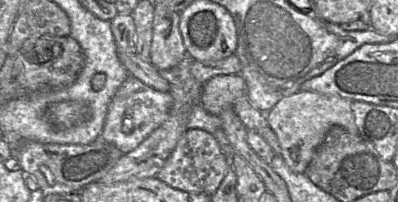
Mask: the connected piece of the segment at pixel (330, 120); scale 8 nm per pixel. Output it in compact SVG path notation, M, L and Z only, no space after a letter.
M298 91L283 97L268 111L266 119L276 134L281 147L281 156L295 173L304 173L316 148L333 126L341 126L352 135L359 135L351 109L351 100L334 94Z

